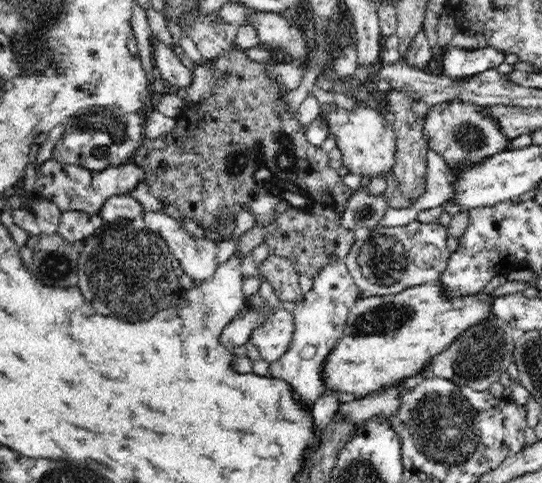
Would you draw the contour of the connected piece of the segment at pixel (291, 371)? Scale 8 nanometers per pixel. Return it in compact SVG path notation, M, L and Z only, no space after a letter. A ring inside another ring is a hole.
M345 260L329 263L313 277L312 290L306 293L304 303L297 304L293 311L295 330L290 347L278 362L269 363L270 377L288 380L296 396L311 404L326 390L322 365L326 356L338 343L345 330L346 320L361 292L354 283Z

